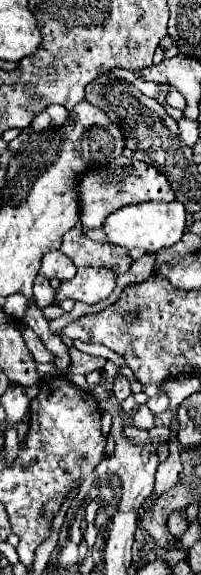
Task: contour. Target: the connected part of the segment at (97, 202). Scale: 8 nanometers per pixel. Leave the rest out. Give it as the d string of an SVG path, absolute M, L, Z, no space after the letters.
M117 158L109 164L89 168L77 180L77 200L79 200L79 228L83 230L103 230L105 218L115 210L127 204L139 204L149 200L175 200L173 190L167 178L145 162L137 162L135 158Z

